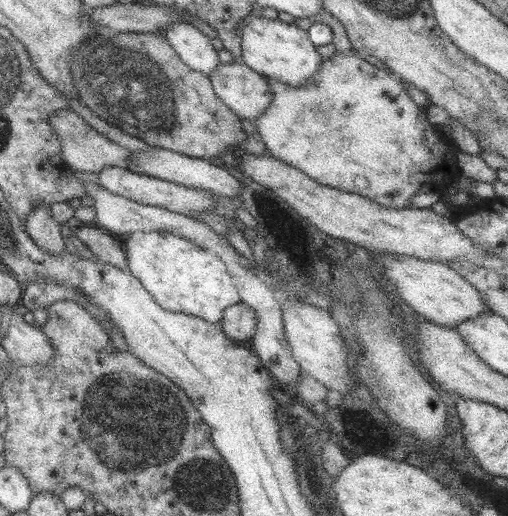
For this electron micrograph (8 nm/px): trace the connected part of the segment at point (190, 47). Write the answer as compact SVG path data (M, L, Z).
M178 22L166 28L164 34L176 54L191 70L210 77L221 63L211 39L191 23Z

